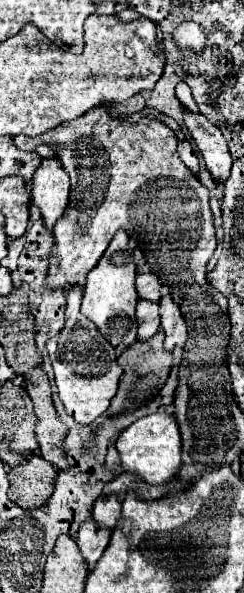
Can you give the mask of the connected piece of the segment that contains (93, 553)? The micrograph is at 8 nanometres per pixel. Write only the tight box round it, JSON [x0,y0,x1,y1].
[76,521,112,571]

